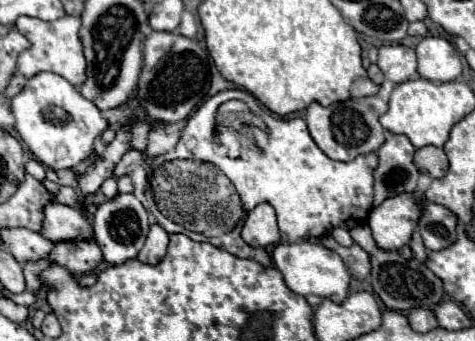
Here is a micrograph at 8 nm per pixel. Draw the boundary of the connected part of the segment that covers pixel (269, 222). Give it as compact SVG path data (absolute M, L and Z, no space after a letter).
M259 203L253 211L249 211L241 235L251 247L277 245L281 241L281 235L277 227L275 209L269 203Z

